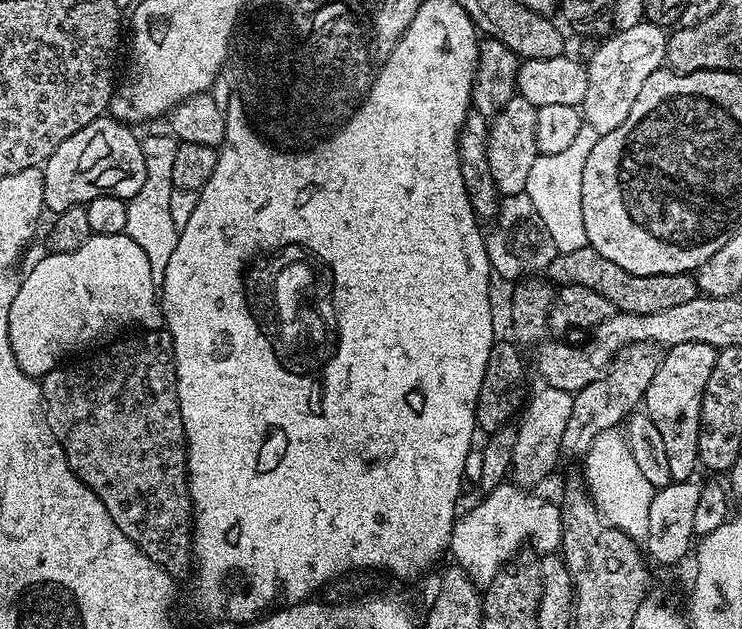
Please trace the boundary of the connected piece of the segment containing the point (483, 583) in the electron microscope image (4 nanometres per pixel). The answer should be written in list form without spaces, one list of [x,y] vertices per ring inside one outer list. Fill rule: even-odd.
[[[510,482],[502,483],[489,489],[484,500],[453,524],[449,553],[452,552],[457,567],[463,569],[477,587],[487,587],[530,538],[536,538],[537,553],[540,554],[552,554],[560,548],[563,511],[557,503],[536,494]]]

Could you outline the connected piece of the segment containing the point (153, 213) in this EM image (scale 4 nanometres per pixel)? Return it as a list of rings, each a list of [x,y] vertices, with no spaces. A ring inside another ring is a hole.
[[[171,135],[144,136],[142,140],[142,158],[146,158],[146,182],[142,182],[142,190],[127,201],[128,226],[126,235],[142,248],[146,254],[146,262],[150,264],[150,274],[157,286],[164,283],[166,265],[170,262],[170,254],[174,254],[174,246],[178,246],[180,233],[170,219],[170,194],[172,193],[172,175],[174,174],[174,154],[177,141]]]

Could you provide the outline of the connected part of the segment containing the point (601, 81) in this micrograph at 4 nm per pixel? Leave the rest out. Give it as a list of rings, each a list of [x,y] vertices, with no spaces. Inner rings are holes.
[[[641,22],[630,29],[609,35],[586,60],[586,98],[582,101],[584,123],[594,126],[600,133],[618,130],[626,122],[626,114],[634,107],[634,98],[642,91],[642,82],[665,63],[668,55],[669,33],[661,25]]]

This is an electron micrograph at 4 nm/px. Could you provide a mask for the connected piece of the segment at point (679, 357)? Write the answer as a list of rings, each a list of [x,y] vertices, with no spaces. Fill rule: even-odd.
[[[682,342],[671,345],[665,352],[668,353],[659,357],[656,373],[650,378],[650,386],[646,386],[642,408],[662,436],[670,480],[692,480],[700,464],[698,430],[702,394],[706,390],[706,382],[710,380],[710,370],[714,368],[717,349],[702,342]]]

